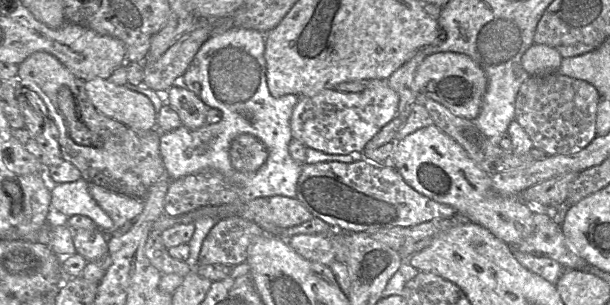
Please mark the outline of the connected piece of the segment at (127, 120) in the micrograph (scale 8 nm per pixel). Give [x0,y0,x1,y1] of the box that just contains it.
[85,78,157,130]

